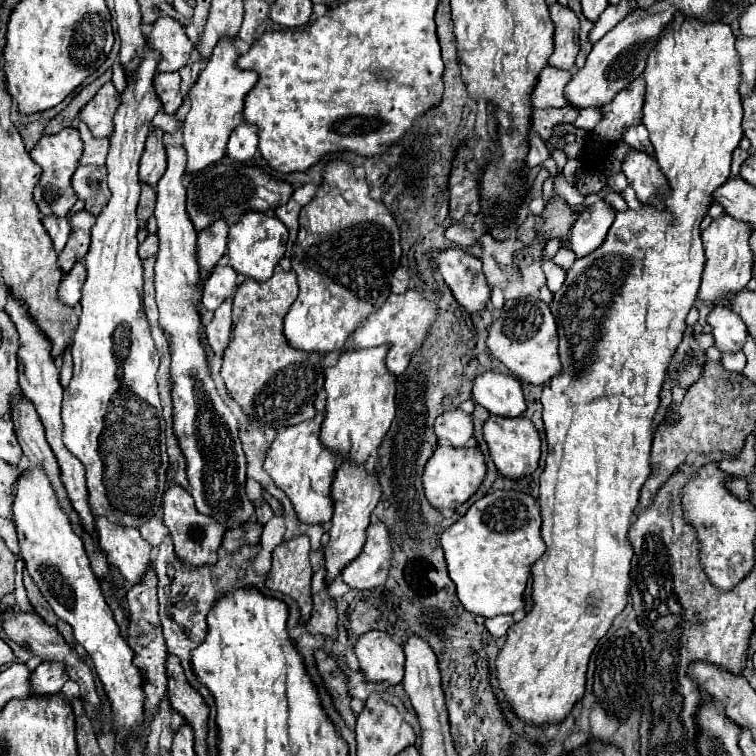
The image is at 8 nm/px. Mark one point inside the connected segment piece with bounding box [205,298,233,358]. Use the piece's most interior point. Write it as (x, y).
(218, 330)

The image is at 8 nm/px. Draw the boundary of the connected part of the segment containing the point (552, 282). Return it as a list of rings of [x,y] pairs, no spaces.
[[[543,258],[541,268],[543,268],[545,276],[547,276],[547,286],[549,286],[549,290],[555,292],[557,288],[561,288],[561,284],[563,284],[563,280],[565,280],[565,270],[561,270],[551,258]]]

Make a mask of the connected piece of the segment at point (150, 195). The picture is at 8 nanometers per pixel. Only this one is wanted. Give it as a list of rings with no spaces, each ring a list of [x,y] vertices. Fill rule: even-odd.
[[[141,182],[141,200],[139,200],[139,206],[137,206],[139,228],[147,226],[147,218],[153,214],[153,208],[155,208],[155,190],[149,184]]]

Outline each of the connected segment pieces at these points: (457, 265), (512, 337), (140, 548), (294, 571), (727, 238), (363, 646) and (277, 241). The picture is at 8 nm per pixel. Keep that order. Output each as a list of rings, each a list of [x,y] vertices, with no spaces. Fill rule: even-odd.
[[[449,248],[433,254],[439,276],[451,288],[455,300],[471,314],[483,310],[489,304],[491,288],[481,270],[481,260],[473,258],[461,248]]]
[[[509,300],[505,302],[501,316],[493,322],[489,330],[489,352],[503,362],[513,376],[527,384],[545,384],[549,378],[561,372],[561,362],[557,354],[557,324],[545,302]]]
[[[97,518],[95,530],[107,562],[121,572],[127,586],[139,584],[151,566],[153,546],[141,538],[137,528],[113,526],[107,518]]]
[[[299,536],[289,542],[281,542],[273,550],[271,570],[267,572],[265,586],[269,590],[279,590],[291,596],[299,604],[301,618],[305,624],[309,620],[311,602],[311,564],[309,564],[309,538]]]
[[[727,214],[721,216],[719,220],[713,220],[713,224],[707,230],[703,230],[701,236],[707,252],[707,266],[705,266],[705,274],[703,274],[697,298],[705,306],[709,308],[727,306],[731,296],[745,290],[747,282],[753,276],[753,256],[749,250],[749,234],[751,230],[743,222],[737,222]]]
[[[367,632],[355,642],[355,656],[369,682],[399,684],[403,680],[405,654],[385,632]]]
[[[249,212],[249,214],[243,214],[243,218],[237,224],[231,226],[227,254],[231,258],[231,266],[239,274],[253,278],[257,282],[263,282],[273,274],[275,266],[283,258],[285,242],[287,242],[287,228],[279,218],[267,216],[263,212]]]

